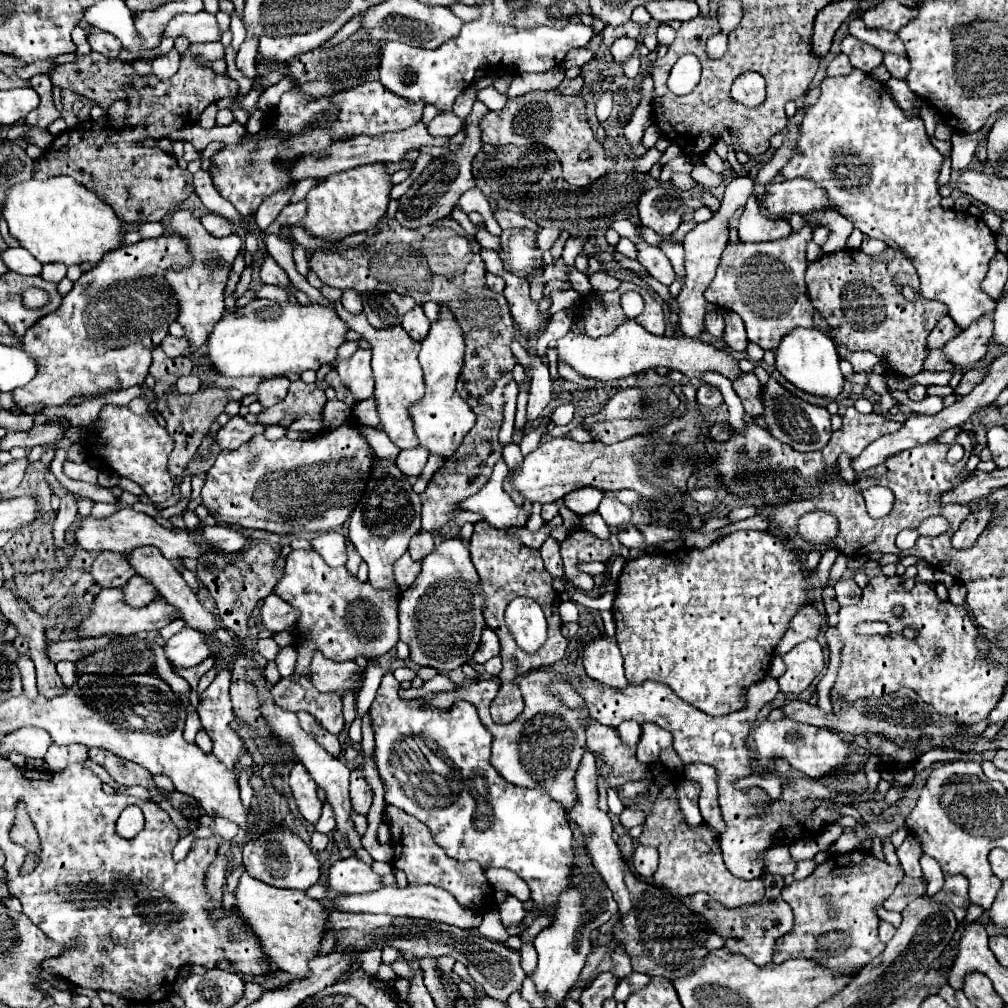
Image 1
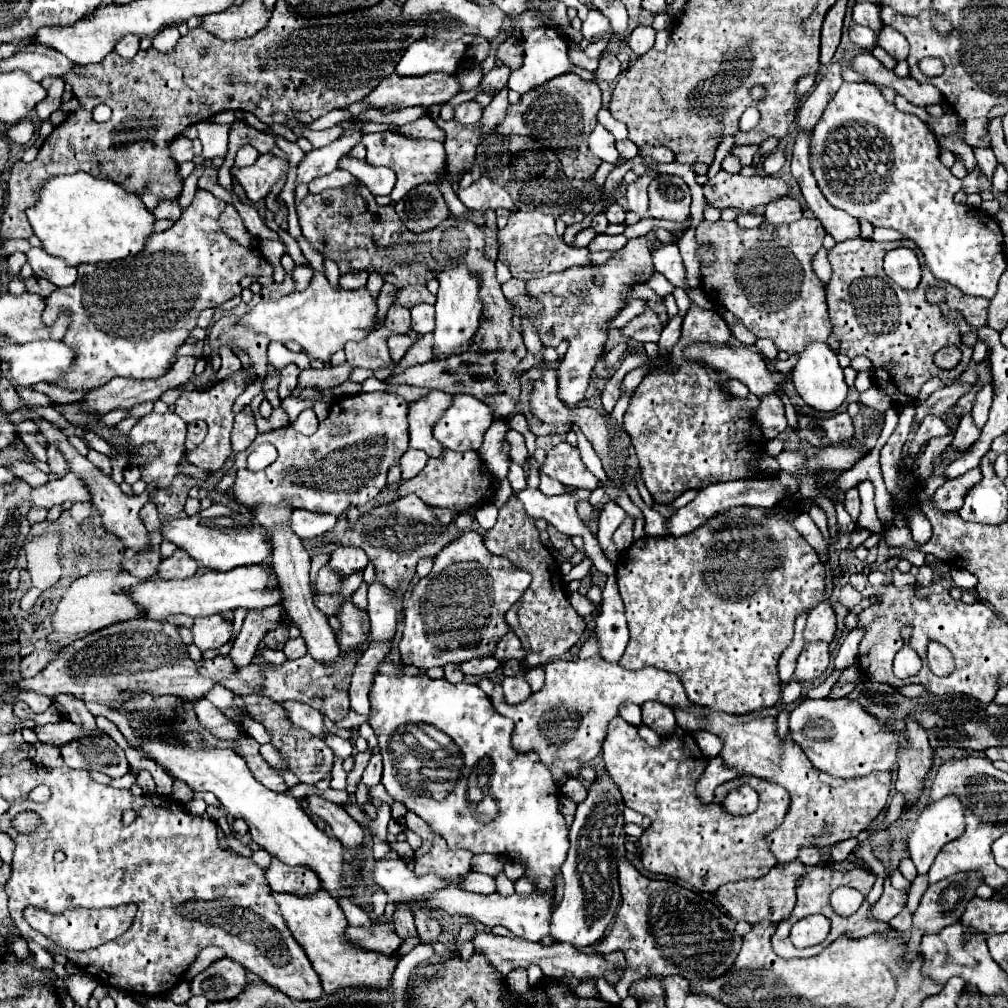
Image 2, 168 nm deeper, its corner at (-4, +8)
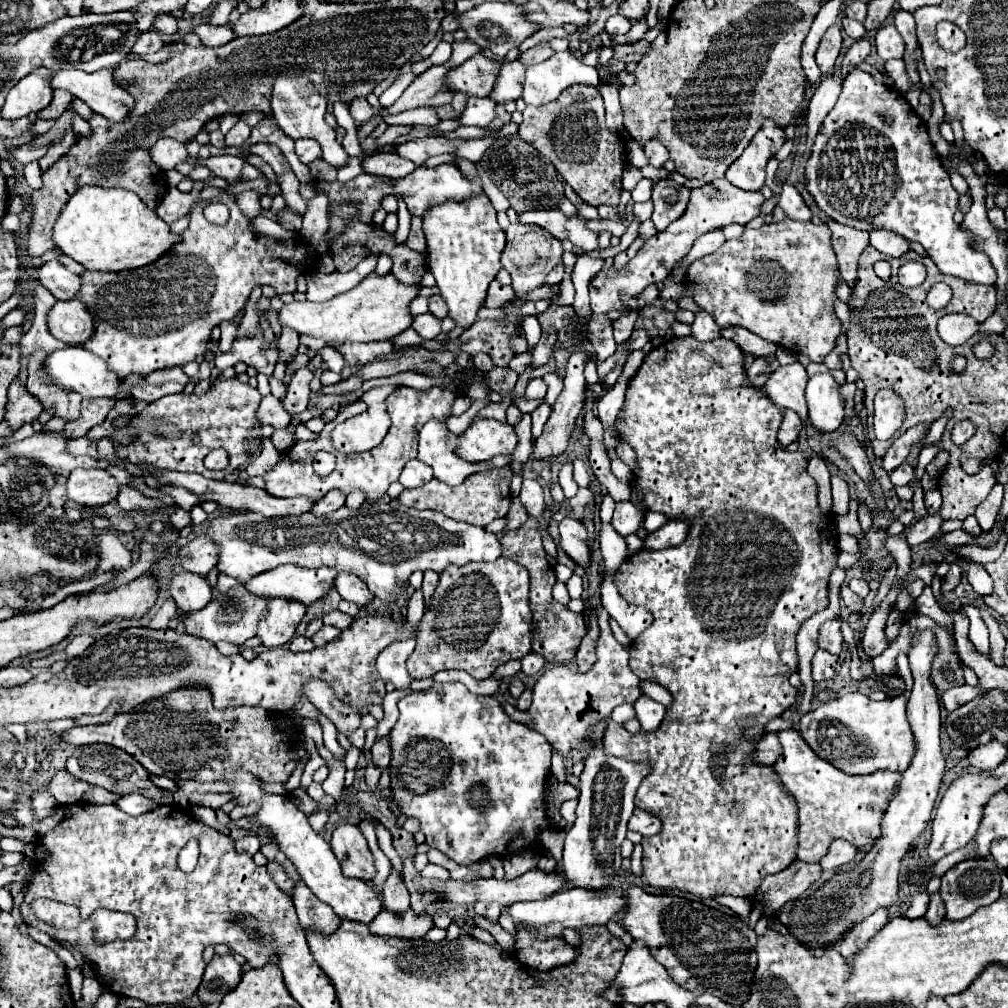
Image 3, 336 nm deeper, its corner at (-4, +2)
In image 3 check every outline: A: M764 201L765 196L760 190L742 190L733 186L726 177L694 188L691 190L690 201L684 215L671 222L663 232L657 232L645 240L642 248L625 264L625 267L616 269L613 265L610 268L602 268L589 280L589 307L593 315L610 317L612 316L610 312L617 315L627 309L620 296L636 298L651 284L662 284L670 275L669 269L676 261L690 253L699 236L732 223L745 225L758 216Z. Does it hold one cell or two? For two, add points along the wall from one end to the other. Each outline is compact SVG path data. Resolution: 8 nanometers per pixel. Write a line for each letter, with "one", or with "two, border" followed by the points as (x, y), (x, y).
A: one

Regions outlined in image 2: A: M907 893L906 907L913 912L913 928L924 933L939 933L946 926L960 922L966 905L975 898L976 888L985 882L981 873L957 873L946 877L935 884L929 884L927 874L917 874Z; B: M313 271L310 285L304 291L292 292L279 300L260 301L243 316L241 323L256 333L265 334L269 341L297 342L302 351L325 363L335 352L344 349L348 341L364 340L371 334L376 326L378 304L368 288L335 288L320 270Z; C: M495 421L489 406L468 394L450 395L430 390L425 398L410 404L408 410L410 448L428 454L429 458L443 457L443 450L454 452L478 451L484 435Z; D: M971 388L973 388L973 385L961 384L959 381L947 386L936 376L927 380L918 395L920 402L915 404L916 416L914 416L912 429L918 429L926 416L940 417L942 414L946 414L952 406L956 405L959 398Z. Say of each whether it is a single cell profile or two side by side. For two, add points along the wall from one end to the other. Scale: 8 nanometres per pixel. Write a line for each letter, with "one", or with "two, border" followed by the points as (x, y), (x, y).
A: two, border (929, 884), (920, 899), (913, 913)
B: one
C: two, border (453, 395), (447, 408), (432, 427), (433, 435), (444, 448)
D: two, border (946, 385), (938, 387), (925, 398), (919, 400)

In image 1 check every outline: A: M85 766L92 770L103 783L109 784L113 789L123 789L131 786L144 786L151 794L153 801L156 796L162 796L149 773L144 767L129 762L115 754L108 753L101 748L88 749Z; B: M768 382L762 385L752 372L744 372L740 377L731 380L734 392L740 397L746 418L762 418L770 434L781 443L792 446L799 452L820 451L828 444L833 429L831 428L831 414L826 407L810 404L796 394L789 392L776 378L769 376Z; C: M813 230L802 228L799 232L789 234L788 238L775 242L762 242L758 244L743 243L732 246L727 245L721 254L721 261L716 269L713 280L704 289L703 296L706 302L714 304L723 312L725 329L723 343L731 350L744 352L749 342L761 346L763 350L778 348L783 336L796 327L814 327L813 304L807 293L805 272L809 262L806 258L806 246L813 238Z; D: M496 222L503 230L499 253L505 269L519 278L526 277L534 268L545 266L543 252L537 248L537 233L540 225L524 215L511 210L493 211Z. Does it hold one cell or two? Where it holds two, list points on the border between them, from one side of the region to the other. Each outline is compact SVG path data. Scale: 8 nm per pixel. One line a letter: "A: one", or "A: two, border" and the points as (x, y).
A: two, border (87, 759), (95, 761), (115, 781), (125, 786)
B: two, border (763, 385), (758, 395), (762, 405), (762, 413), (759, 417)
C: two, border (723, 312), (725, 310), (733, 311), (741, 319), (749, 341)
D: two, border (503, 230), (529, 229), (536, 233)

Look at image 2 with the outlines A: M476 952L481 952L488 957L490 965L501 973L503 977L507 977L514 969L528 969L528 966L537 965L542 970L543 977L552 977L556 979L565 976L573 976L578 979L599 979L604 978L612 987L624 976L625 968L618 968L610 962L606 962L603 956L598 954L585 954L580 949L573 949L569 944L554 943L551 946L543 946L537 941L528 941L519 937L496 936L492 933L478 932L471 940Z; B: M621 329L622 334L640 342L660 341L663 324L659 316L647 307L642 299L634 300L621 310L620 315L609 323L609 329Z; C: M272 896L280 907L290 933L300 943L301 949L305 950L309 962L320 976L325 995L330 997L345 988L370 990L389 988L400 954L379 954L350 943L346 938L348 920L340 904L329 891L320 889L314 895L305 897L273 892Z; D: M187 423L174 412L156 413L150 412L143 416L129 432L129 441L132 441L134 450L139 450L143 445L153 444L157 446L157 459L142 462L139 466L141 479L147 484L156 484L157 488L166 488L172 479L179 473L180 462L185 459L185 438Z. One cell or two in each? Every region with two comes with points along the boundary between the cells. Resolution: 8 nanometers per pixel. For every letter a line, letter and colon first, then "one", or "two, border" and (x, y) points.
A: one
B: two, border (646, 306), (643, 312), (620, 328)
C: one
D: one

